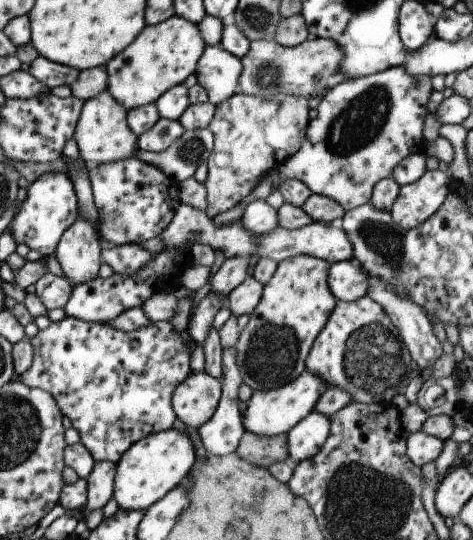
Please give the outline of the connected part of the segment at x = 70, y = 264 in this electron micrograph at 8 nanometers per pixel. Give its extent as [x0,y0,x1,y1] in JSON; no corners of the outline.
[55,215,100,287]

